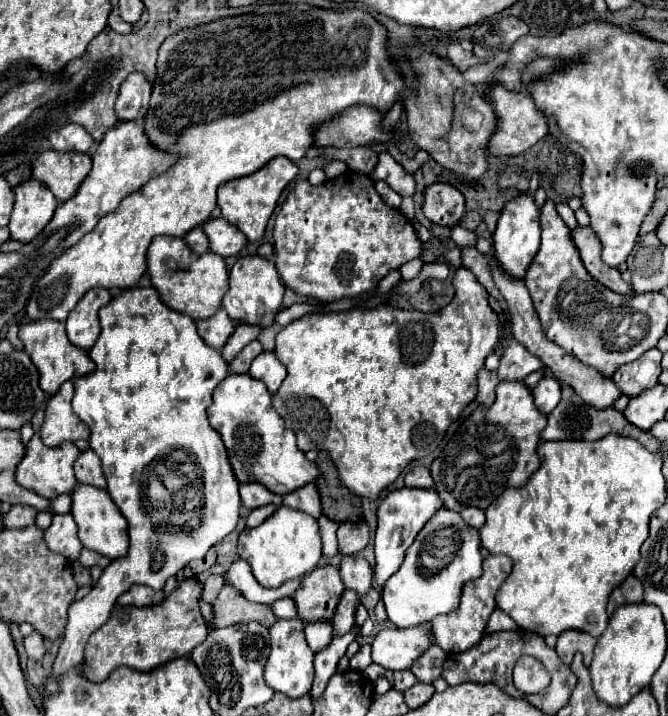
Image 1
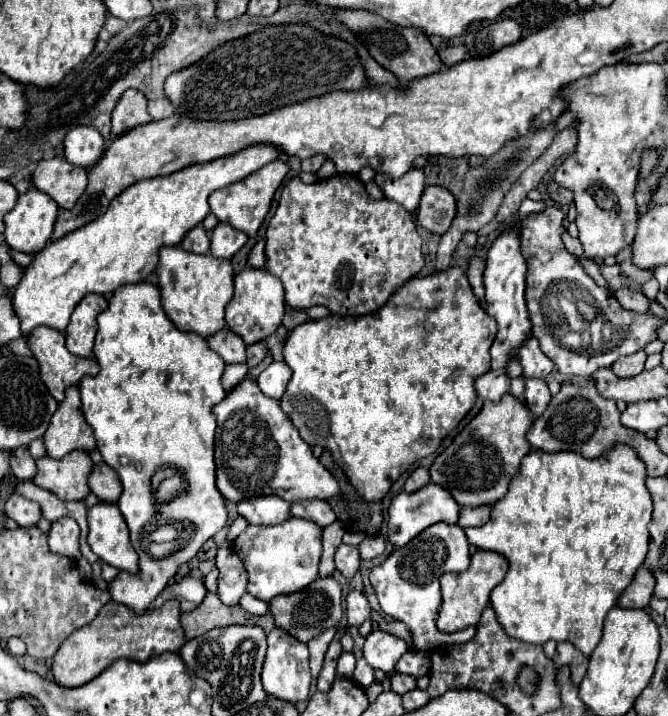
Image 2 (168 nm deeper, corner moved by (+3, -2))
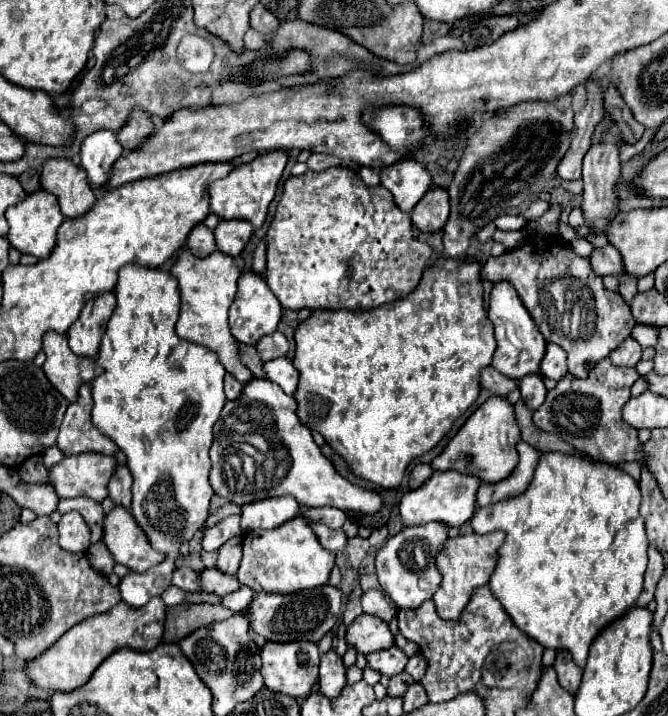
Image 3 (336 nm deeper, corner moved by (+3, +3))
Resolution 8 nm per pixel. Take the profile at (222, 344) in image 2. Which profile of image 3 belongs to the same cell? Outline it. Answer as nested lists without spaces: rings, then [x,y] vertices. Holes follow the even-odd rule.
[[[239,343],[237,349],[239,349],[239,359],[241,359],[241,363],[243,363],[245,367],[249,367],[255,377],[263,377],[261,359],[259,359],[259,355],[257,355],[257,349],[255,349],[253,345],[245,345],[245,343]]]

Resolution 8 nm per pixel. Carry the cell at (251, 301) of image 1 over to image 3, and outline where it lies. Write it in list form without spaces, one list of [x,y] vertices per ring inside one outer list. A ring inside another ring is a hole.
[[[249,271],[249,273],[243,273],[239,277],[239,289],[237,289],[237,297],[229,309],[229,327],[231,327],[231,333],[233,337],[239,341],[239,343],[247,343],[247,345],[255,345],[261,337],[273,333],[281,321],[281,303],[277,301],[277,297],[271,293],[269,285],[265,283],[265,277],[255,273],[255,271]]]

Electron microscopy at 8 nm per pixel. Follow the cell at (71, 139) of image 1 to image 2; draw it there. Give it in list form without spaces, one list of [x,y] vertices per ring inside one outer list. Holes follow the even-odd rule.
[[[77,126],[65,138],[65,158],[67,162],[83,168],[91,168],[99,162],[107,150],[105,138],[91,126]]]

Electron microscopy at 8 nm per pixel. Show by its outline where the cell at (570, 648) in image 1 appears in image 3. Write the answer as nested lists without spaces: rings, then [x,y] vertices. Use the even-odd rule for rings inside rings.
[[[567,649],[557,651],[557,659],[555,659],[553,667],[557,671],[561,687],[575,693],[579,689],[579,683],[581,683],[581,667],[575,665],[575,661]]]

